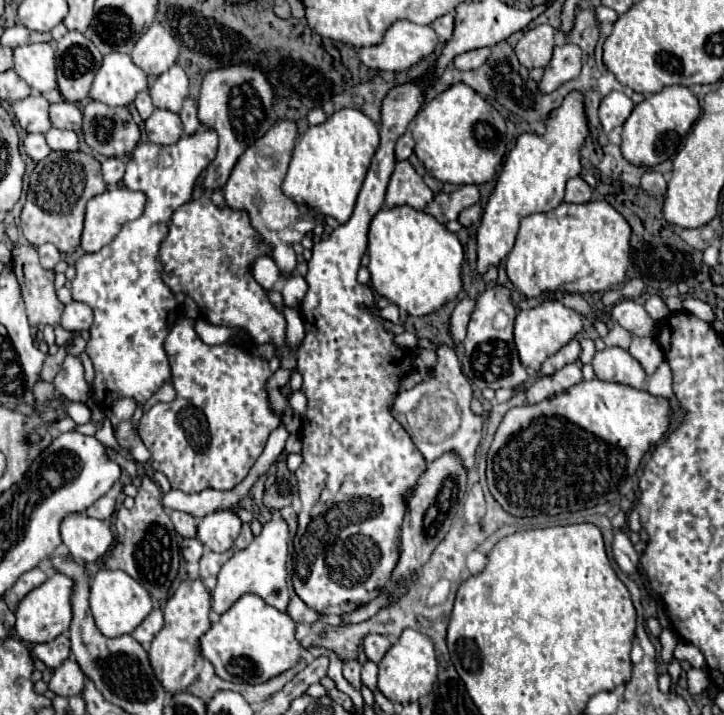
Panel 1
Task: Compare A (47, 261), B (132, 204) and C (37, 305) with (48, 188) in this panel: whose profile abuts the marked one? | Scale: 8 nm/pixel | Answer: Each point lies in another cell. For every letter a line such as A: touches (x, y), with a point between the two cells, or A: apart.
A: touches (53, 244)
B: touches (84, 214)
C: touches (29, 243)

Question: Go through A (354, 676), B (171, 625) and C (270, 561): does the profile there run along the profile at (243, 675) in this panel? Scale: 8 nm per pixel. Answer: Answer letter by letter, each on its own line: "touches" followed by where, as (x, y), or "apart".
A: apart
B: touches (199, 643)
C: touches (256, 595)

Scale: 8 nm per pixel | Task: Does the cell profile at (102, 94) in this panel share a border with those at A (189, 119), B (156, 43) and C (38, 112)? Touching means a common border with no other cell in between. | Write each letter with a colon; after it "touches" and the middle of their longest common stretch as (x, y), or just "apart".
A: apart
B: touches (138, 66)
C: apart

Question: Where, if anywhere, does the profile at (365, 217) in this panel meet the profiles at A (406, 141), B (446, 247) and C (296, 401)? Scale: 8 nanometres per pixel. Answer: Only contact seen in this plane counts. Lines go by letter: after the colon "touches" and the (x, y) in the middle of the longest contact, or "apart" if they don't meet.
A: touches (395, 145)
B: touches (368, 229)
C: touches (307, 403)

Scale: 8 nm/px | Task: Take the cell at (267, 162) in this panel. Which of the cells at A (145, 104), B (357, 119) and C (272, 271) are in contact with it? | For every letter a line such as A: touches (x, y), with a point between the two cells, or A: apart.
A: apart
B: touches (286, 174)
C: touches (275, 264)

